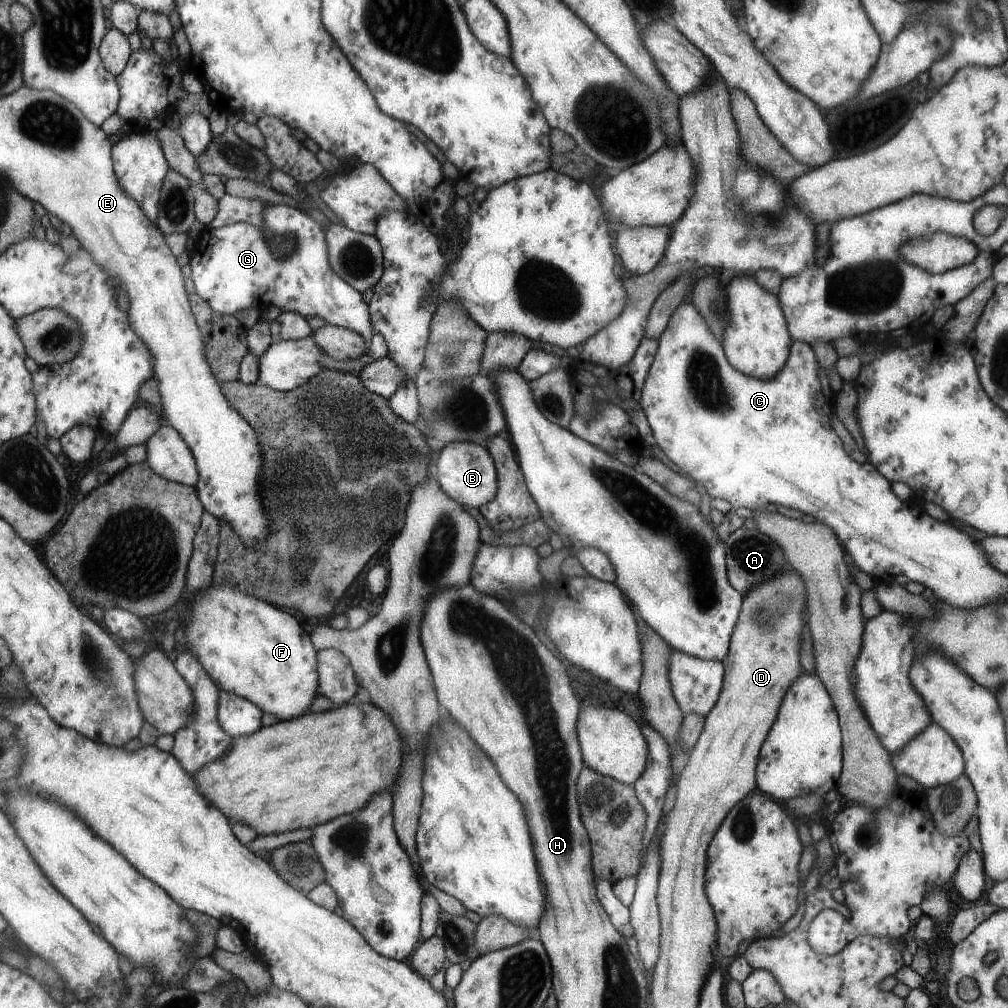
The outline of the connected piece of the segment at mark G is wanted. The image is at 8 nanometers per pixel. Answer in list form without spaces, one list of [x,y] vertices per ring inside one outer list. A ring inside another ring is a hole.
[[[268,203],[264,217],[262,226],[240,221],[220,229],[205,228],[189,252],[191,279],[197,295],[224,316],[250,306],[263,311],[274,305],[280,310],[301,314],[307,320],[320,317],[328,325],[357,331],[369,344],[374,332],[368,304],[362,299],[363,294],[333,269],[322,224],[304,209],[282,204]],[[264,226],[280,236],[295,234],[296,250],[284,260],[276,260],[268,252],[262,232]]]

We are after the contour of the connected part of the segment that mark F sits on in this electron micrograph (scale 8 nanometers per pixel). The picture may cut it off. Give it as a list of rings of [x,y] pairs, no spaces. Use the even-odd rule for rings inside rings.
[[[212,586],[198,593],[190,600],[192,604],[180,612],[186,616],[186,640],[190,644],[190,654],[198,658],[204,672],[210,676],[219,690],[226,690],[240,698],[247,698],[257,704],[264,713],[283,720],[294,720],[310,712],[312,700],[319,695],[319,660],[317,648],[311,636],[296,622],[296,617],[274,608],[273,603],[256,596],[250,596],[232,586]]]

